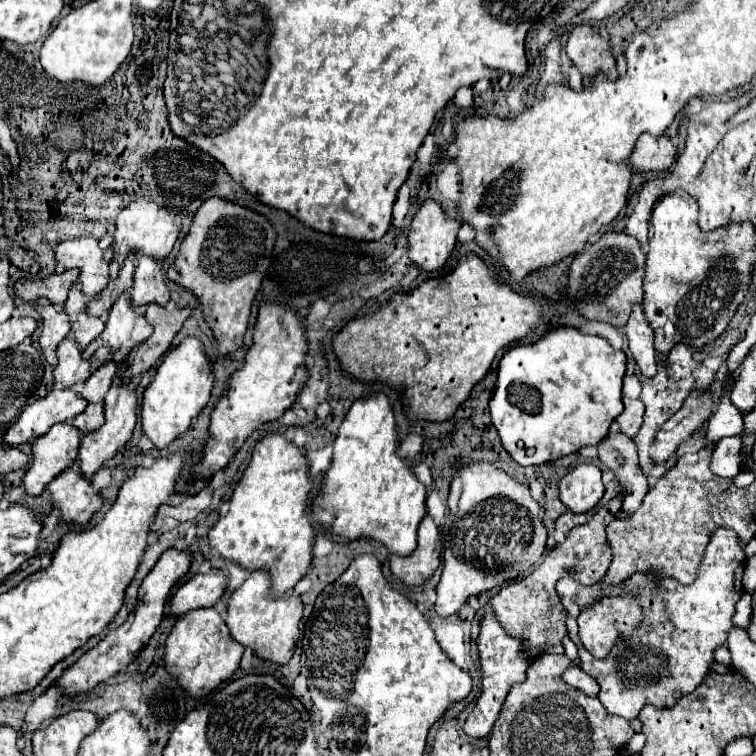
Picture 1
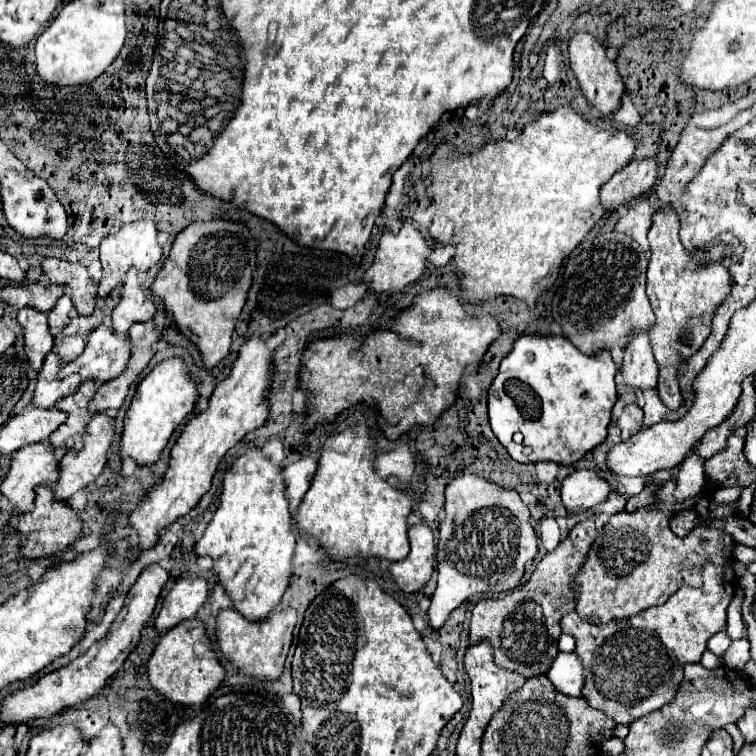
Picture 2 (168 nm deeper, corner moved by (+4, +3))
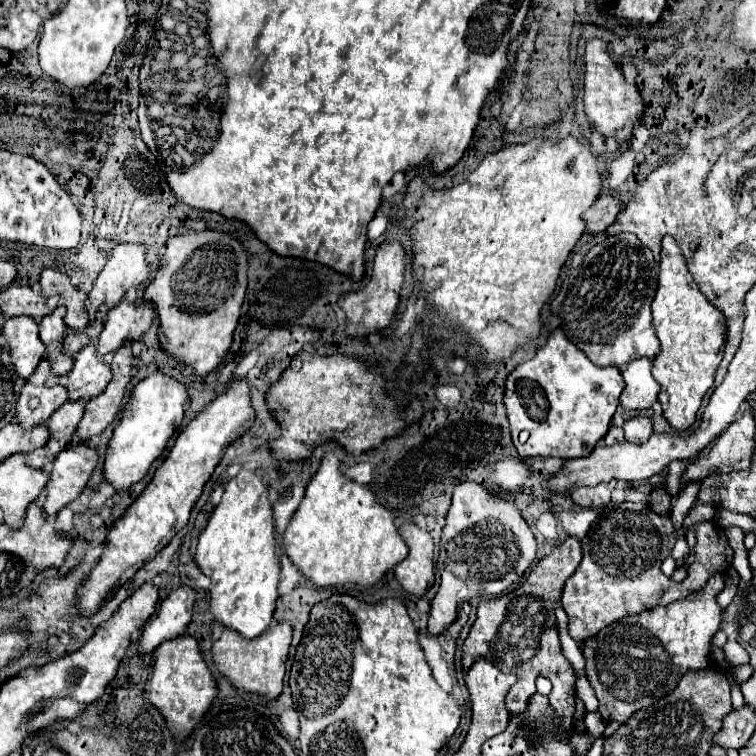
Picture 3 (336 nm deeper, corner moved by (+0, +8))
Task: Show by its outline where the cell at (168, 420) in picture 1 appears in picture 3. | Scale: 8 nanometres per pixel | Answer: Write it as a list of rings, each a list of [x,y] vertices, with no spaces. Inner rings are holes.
[[[163,373],[149,375],[141,383],[135,385],[131,397],[121,413],[119,425],[109,439],[105,463],[103,463],[103,479],[113,485],[115,491],[129,491],[129,487],[145,477],[151,463],[163,453],[169,437],[173,435],[175,427],[183,419],[183,405],[189,399],[185,387],[167,377]]]

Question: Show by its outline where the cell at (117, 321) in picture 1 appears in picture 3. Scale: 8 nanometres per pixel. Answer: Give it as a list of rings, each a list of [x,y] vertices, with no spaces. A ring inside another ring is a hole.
[[[87,345],[83,347],[83,351],[75,355],[73,369],[67,375],[47,377],[47,385],[63,385],[71,401],[77,399],[89,401],[91,397],[97,397],[97,393],[103,393],[109,381],[111,381],[111,369],[97,355],[95,345]]]

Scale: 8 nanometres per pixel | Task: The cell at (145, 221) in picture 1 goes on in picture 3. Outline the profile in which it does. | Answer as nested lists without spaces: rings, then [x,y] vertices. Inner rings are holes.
[[[115,245],[105,269],[93,283],[89,293],[89,307],[107,305],[109,309],[119,305],[127,289],[139,287],[149,277],[149,265],[145,261],[143,245]]]

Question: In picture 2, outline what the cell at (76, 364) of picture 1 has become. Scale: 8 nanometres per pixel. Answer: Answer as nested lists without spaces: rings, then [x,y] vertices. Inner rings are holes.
[[[49,352],[45,358],[45,364],[37,376],[37,388],[35,388],[35,398],[33,404],[39,408],[49,408],[55,406],[63,396],[75,394],[75,390],[81,384],[79,374],[65,376],[63,380],[57,378],[59,370],[63,364],[59,364],[59,354]]]

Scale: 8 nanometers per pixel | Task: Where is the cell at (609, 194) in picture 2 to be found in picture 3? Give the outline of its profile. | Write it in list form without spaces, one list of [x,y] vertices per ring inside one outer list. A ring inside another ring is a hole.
[[[603,195],[599,197],[591,209],[587,209],[583,213],[583,221],[585,221],[585,233],[603,233],[617,217],[619,213],[619,201],[615,197]]]

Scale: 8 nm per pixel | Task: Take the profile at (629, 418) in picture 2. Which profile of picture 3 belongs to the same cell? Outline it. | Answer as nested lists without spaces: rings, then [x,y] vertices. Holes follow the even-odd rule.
[[[633,417],[623,425],[625,439],[631,443],[643,443],[653,435],[653,423],[649,417]]]

